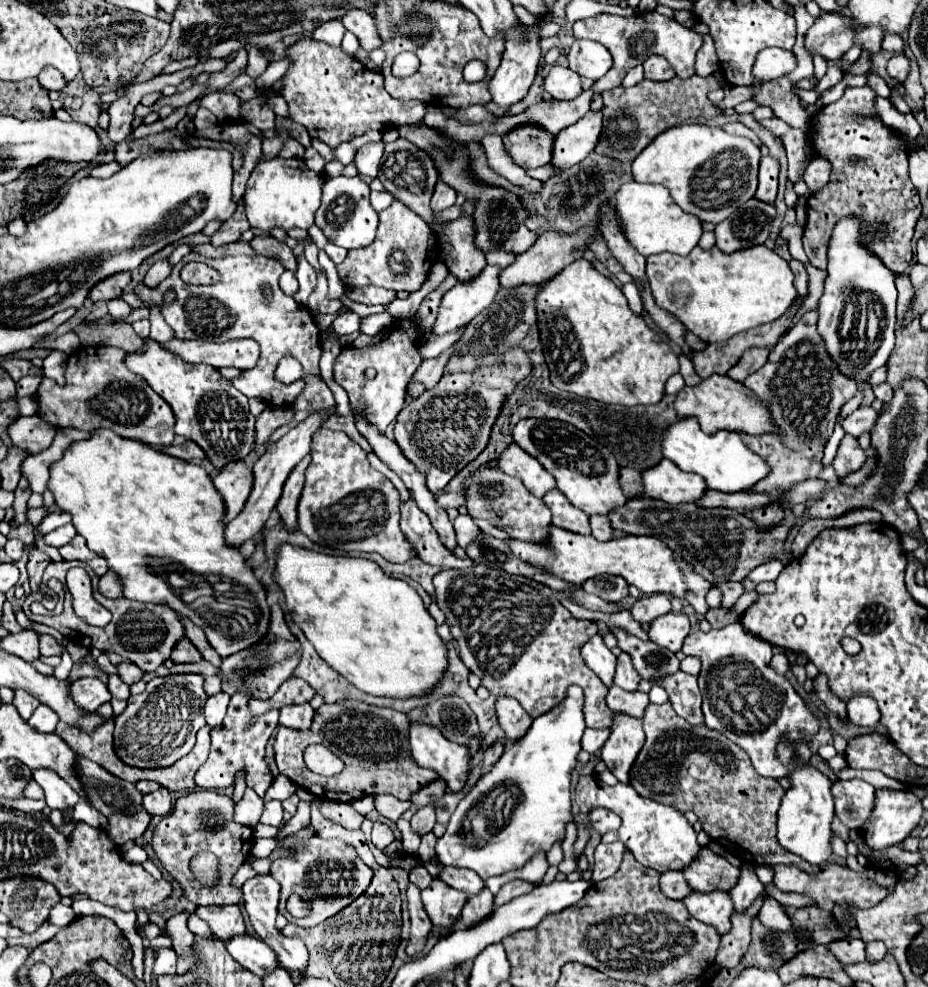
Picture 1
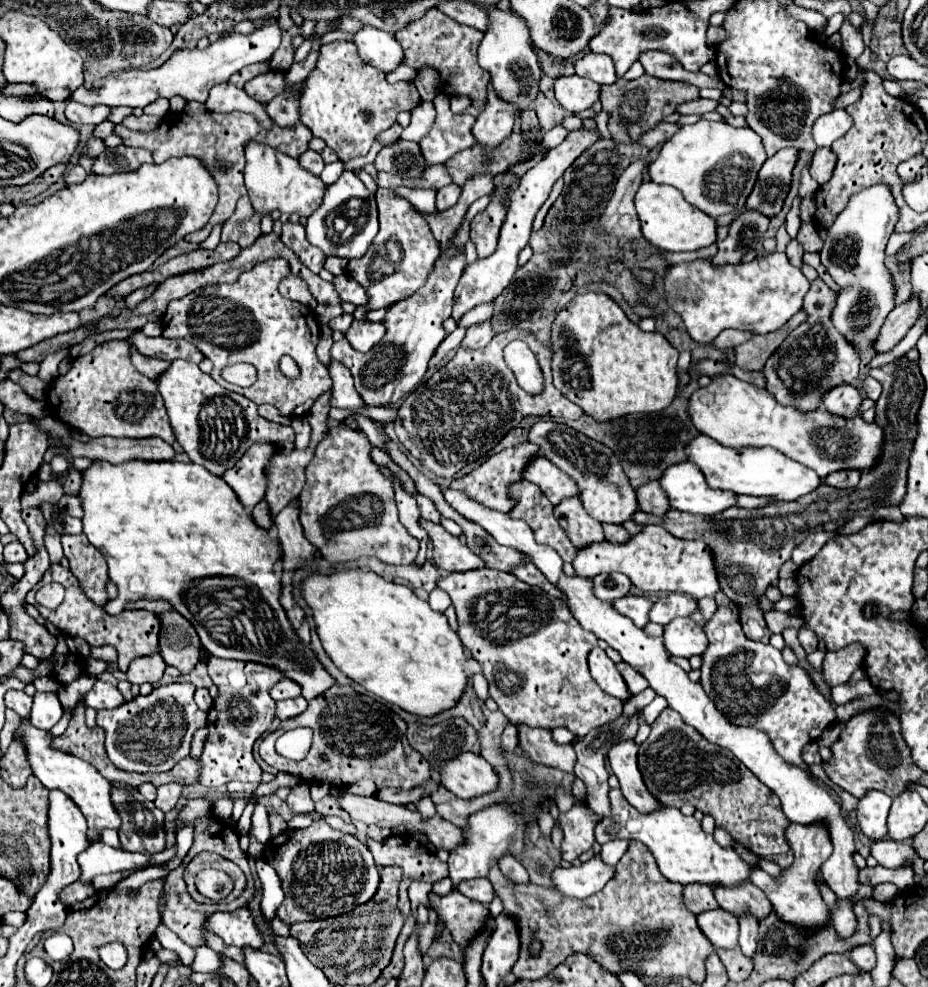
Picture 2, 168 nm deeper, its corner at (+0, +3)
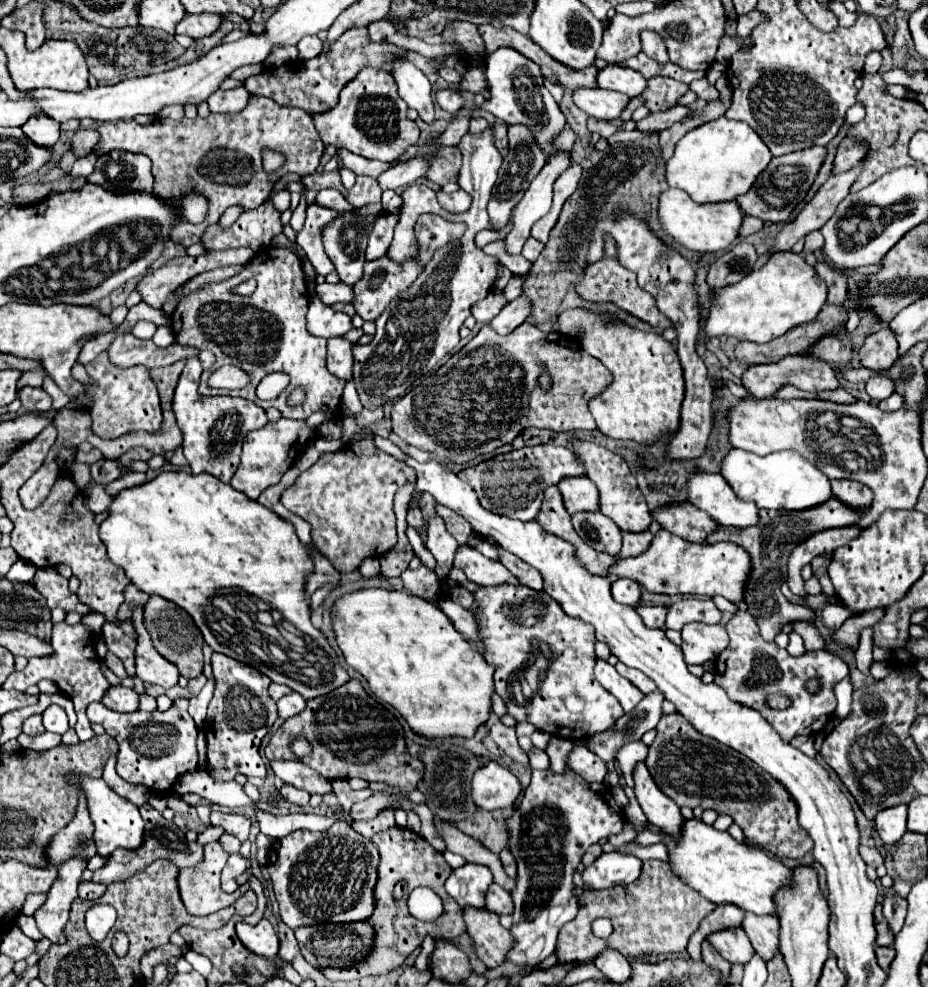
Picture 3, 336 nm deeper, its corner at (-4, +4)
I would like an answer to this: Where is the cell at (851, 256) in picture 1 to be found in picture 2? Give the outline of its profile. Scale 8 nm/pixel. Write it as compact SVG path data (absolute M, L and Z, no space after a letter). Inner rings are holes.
M877 184L877 186L871 186L863 192L859 192L857 196L853 196L849 200L849 204L845 206L845 210L835 218L833 226L829 228L827 232L827 238L825 238L825 246L821 250L821 262L823 266L829 270L831 278L839 284L839 292L837 292L837 304L833 308L833 314L831 314L831 322L833 326L853 344L853 348L857 352L871 352L871 354L877 354L877 350L873 350L873 344L877 340L877 332L881 330L881 324L885 322L885 316L895 308L895 294L897 294L897 288L895 288L895 282L893 282L893 276L891 272L887 270L885 266L885 246L887 246L887 240L889 236L893 234L893 228L895 228L895 222L897 222L897 204L891 196L891 190L885 186L885 184ZM865 296L869 298L869 324L867 326L861 326L857 328L855 322L853 322L853 312L857 310L857 302L859 298Z

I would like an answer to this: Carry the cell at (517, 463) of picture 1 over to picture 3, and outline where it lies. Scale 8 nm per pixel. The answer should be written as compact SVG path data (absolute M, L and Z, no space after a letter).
M569 477L559 485L569 515L579 511L599 511L599 491L589 477Z

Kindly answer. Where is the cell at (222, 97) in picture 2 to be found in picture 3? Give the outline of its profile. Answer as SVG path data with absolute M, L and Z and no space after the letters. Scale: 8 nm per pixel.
M235 87L235 89L229 89L229 91L215 91L207 103L209 103L209 109L211 113L237 113L237 103L247 97L247 89L245 87Z

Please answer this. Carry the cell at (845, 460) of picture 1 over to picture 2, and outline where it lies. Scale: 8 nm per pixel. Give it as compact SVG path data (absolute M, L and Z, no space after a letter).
M841 470L841 472L831 472L825 478L825 484L835 486L835 488L855 488L859 482L859 474L857 470Z

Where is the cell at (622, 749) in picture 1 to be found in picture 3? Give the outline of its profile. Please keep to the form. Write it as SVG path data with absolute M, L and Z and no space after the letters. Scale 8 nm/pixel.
M639 763L633 773L635 779L635 795L637 801L649 819L651 825L659 827L665 835L679 839L681 837L681 823L685 823L679 807L661 793L661 789L653 783L645 763Z

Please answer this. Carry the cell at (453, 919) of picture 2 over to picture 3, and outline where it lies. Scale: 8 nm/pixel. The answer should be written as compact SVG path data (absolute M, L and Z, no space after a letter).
M465 909L463 917L467 923L467 933L477 947L479 959L489 969L499 967L505 961L505 955L513 949L511 931L503 929L499 917L487 909Z

